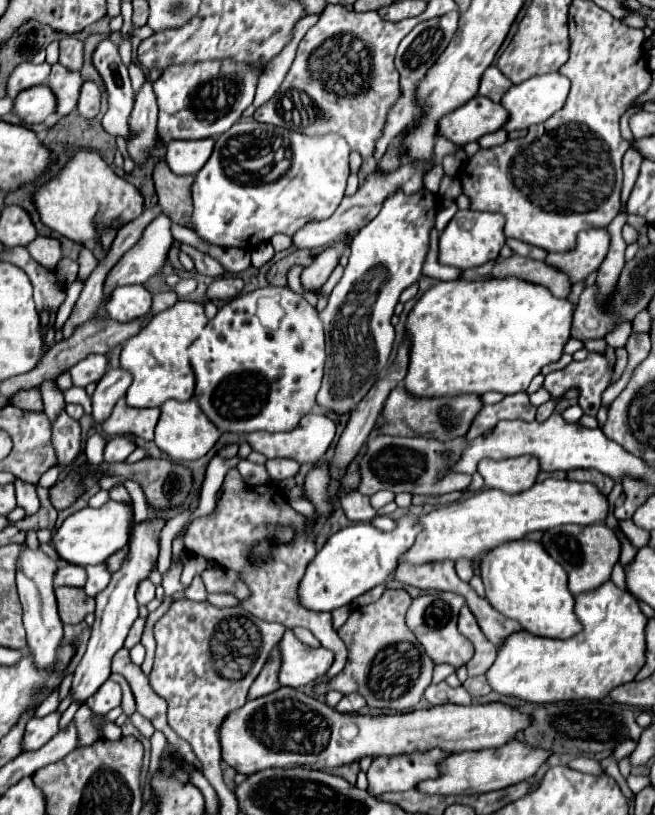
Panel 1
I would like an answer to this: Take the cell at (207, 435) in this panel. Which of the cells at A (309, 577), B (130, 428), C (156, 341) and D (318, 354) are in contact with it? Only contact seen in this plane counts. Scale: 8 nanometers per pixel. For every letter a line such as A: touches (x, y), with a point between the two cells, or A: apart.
A: apart
B: touches (156, 423)
C: touches (177, 400)
D: touches (205, 415)

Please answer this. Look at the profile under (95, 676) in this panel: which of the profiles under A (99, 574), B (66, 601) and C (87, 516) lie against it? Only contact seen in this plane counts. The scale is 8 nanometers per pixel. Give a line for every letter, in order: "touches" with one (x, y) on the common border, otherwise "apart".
A: touches (105, 587)
B: touches (95, 604)
C: touches (129, 533)

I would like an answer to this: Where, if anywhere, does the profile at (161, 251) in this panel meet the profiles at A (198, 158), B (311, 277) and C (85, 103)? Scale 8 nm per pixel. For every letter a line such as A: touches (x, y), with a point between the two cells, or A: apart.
A: apart
B: apart
C: apart

